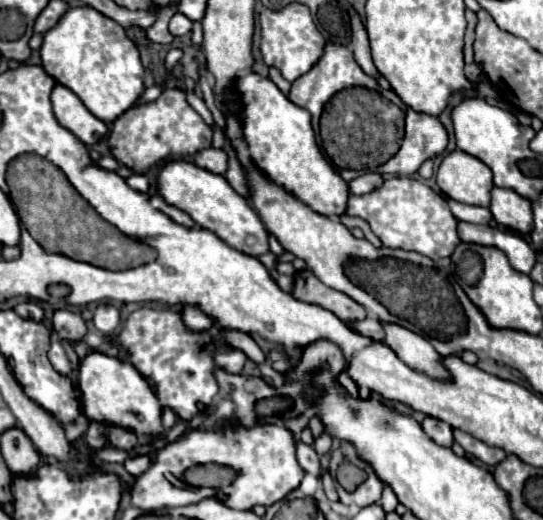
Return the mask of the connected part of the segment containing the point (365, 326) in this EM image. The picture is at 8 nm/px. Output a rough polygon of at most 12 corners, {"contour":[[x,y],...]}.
{"contour":[[363,319],[353,325],[373,341],[385,341],[383,325],[377,319]]}

